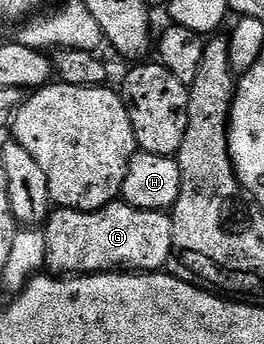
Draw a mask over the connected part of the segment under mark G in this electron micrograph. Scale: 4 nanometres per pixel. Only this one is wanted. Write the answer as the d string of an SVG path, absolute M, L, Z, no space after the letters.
M123 199L84 213L54 208L43 225L45 269L63 277L91 273L155 273L164 270L173 254L173 219L160 209L140 209Z

